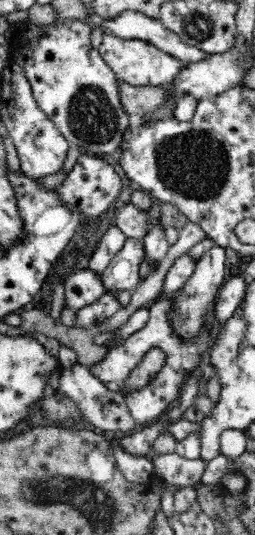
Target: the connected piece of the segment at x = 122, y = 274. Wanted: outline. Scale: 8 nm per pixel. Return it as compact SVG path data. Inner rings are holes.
M127 239L123 250L99 276L105 294L116 298L118 292L133 292L139 288L139 263L145 256L140 240Z

